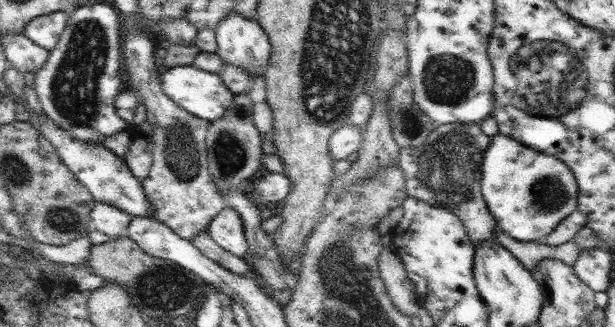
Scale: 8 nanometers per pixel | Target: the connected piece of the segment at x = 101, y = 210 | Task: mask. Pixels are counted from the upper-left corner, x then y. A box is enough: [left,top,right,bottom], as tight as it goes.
[90,201,132,239]

